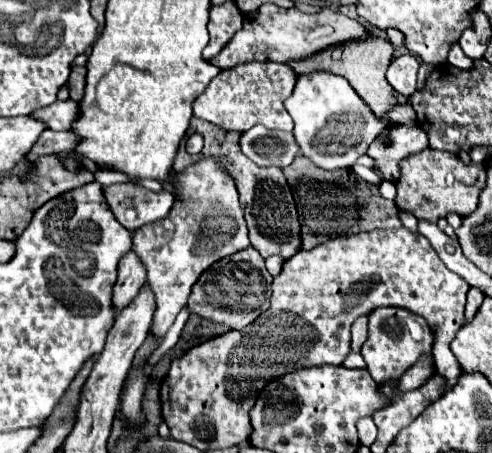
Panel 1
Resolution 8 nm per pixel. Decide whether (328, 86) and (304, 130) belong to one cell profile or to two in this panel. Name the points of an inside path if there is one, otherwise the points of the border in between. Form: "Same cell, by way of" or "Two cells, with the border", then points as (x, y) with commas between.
Same cell, by way of (311, 108)

